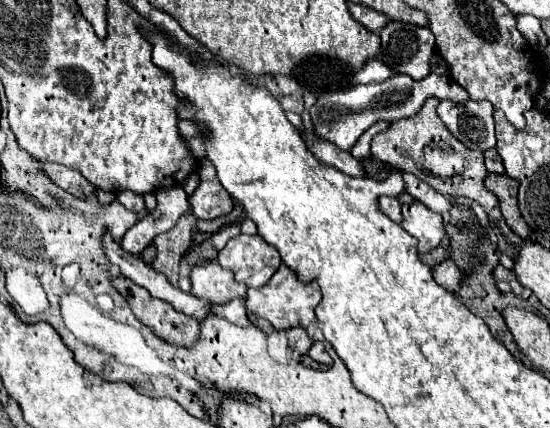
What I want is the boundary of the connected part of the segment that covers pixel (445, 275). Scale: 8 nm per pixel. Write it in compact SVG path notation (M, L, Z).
M445 258L441 264L437 264L437 266L433 266L433 278L435 278L435 282L439 284L439 286L443 286L443 288L447 288L449 292L455 292L457 288L459 288L459 284L461 284L461 272L457 270L457 266L449 260L449 258Z

